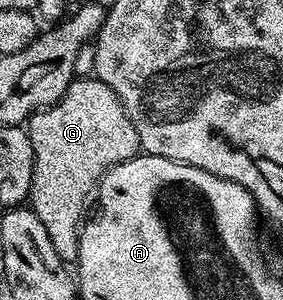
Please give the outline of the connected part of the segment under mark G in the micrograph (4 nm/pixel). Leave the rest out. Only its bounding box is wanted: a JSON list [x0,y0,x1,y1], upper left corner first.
[26,76,141,264]

